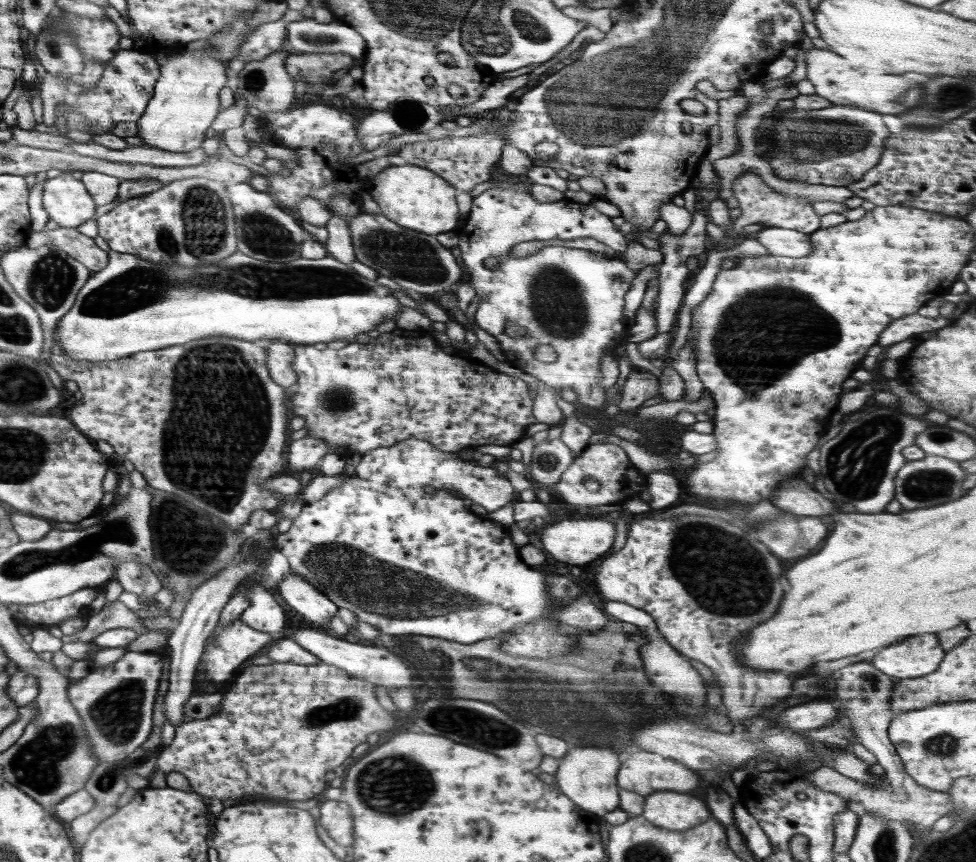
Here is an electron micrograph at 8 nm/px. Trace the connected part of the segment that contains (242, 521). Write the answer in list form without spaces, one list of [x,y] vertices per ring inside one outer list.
[[[208,336],[208,338],[202,338],[202,340],[198,339],[196,342],[193,340],[192,344],[138,352],[124,359],[88,363],[83,360],[72,360],[61,349],[61,344],[58,341],[54,341],[52,348],[50,348],[49,358],[51,367],[60,375],[60,378],[65,383],[67,380],[76,382],[80,392],[83,394],[81,402],[76,404],[76,408],[72,408],[70,414],[72,424],[75,424],[76,428],[80,429],[80,432],[83,432],[86,436],[91,436],[94,442],[106,440],[110,446],[113,446],[114,454],[124,457],[125,460],[130,460],[134,464],[134,468],[143,473],[147,483],[152,488],[174,492],[174,494],[186,498],[188,502],[192,502],[194,506],[200,506],[202,510],[210,512],[210,515],[217,516],[233,531],[239,531],[247,524],[250,515],[255,510],[263,508],[269,511],[280,504],[280,500],[274,496],[274,492],[263,488],[265,480],[280,474],[284,470],[284,466],[286,466],[284,448],[286,448],[286,442],[288,442],[286,428],[289,426],[286,415],[286,391],[284,391],[283,386],[276,384],[270,378],[265,365],[267,361],[267,344],[271,342],[272,340],[268,339],[250,341],[236,340],[236,338],[228,338],[228,336],[214,336],[214,338]]]

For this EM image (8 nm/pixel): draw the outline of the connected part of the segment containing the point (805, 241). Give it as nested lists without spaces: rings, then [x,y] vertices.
[[[766,226],[754,237],[776,256],[807,257],[812,250],[809,234],[797,230]]]

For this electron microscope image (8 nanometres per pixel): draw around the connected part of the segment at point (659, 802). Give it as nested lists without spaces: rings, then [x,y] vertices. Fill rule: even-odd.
[[[656,792],[644,802],[646,820],[668,830],[688,830],[710,818],[704,802],[680,792]]]

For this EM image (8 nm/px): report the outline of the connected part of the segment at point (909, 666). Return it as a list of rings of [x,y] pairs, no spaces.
[[[934,634],[914,636],[902,644],[888,646],[880,650],[872,664],[888,676],[896,678],[916,678],[934,672],[944,658],[944,650]]]

